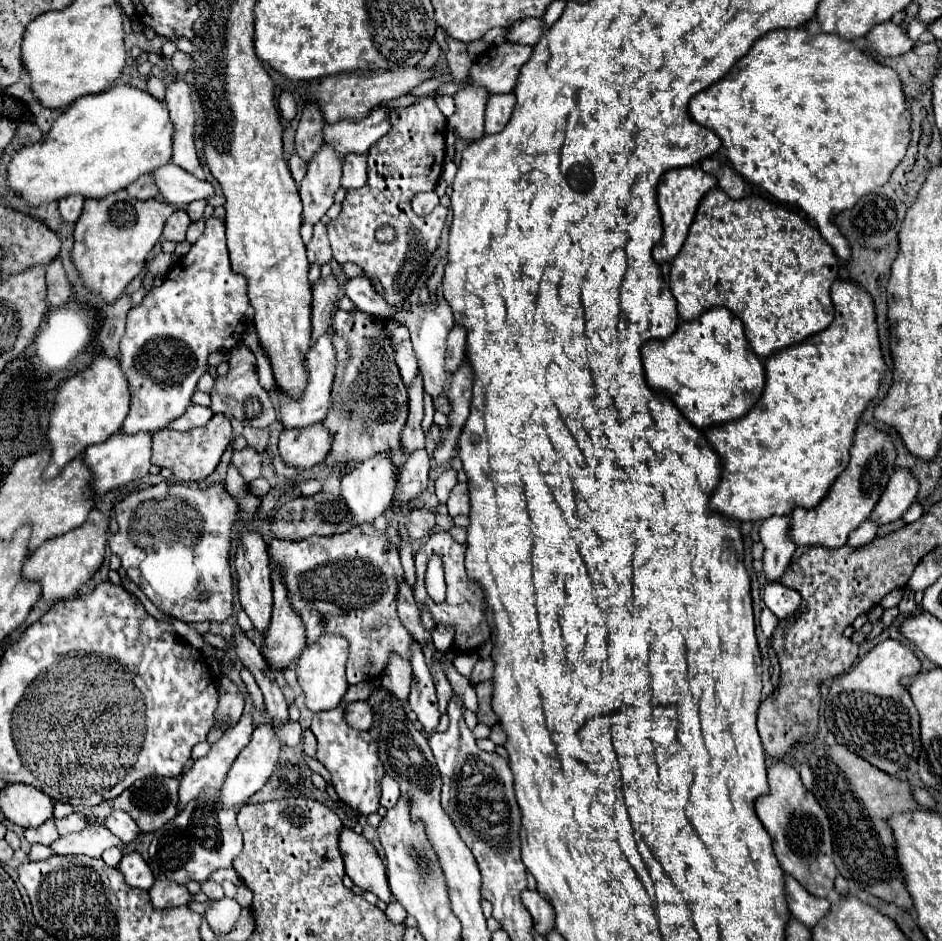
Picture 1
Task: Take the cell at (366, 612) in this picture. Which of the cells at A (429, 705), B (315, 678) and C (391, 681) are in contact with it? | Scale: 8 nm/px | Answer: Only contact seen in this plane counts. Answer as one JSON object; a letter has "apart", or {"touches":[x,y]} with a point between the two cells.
{"A":{"touches":[409,647]},"B":{"touches":[347,650]},"C":{"touches":[388,659]}}

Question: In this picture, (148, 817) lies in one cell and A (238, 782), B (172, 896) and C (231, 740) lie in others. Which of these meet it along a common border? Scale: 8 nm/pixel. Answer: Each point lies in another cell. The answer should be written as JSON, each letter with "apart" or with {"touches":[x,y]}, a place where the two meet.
{"A":"apart","B":"apart","C":{"touches":[177,795]}}

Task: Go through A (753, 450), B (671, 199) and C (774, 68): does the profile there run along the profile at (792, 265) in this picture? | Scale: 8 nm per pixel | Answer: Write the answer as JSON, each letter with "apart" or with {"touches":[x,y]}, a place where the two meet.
{"A":{"touches":[800,342]},"B":{"touches":[691,222]},"C":{"touches":[823,238]}}

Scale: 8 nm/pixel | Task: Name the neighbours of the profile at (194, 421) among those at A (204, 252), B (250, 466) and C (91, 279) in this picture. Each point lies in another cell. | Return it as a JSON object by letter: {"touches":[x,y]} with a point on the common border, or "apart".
{"A":{"touches":[180,416]},"B":"apart","C":"apart"}

